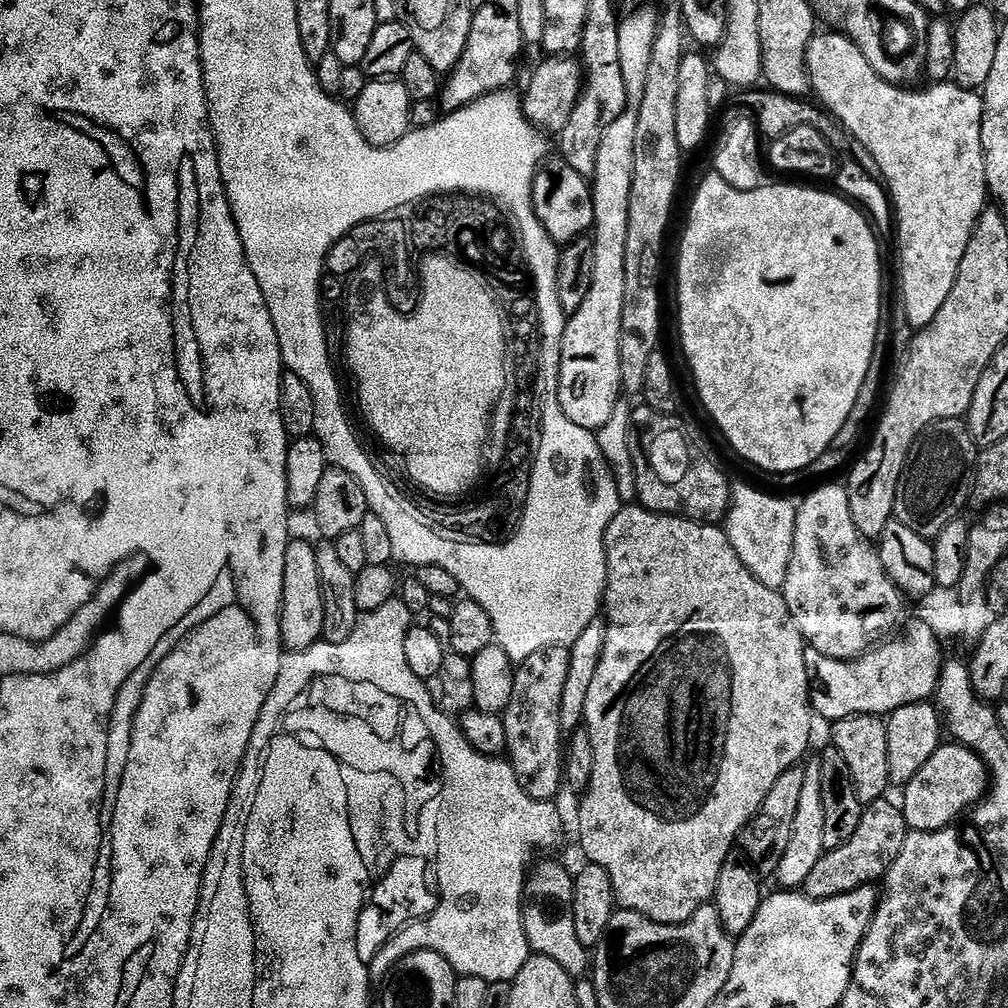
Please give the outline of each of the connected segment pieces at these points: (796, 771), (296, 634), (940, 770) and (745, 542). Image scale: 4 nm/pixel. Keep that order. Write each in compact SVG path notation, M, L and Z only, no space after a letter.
M797 766L786 770L782 778L774 782L770 794L766 796L766 802L740 834L739 851L744 851L743 859L751 864L761 877L775 877L782 858L786 858L786 850L790 850L790 838L794 834L794 818L798 814L798 802L802 802L802 794L806 791L802 769L803 767Z
M289 539L284 571L284 605L280 611L280 640L288 652L305 652L321 643L324 634L324 595L318 570L316 544Z
M959 742L941 743L926 766L914 774L910 783L903 785L902 807L909 829L914 832L937 832L953 827L964 811L967 813L984 800L989 788L990 769L976 753Z
M737 483L726 517L728 537L742 562L754 574L754 578L758 578L758 582L777 590L783 589L792 561L796 510L795 503L791 504L780 496L771 496L770 493L759 492L748 484Z

